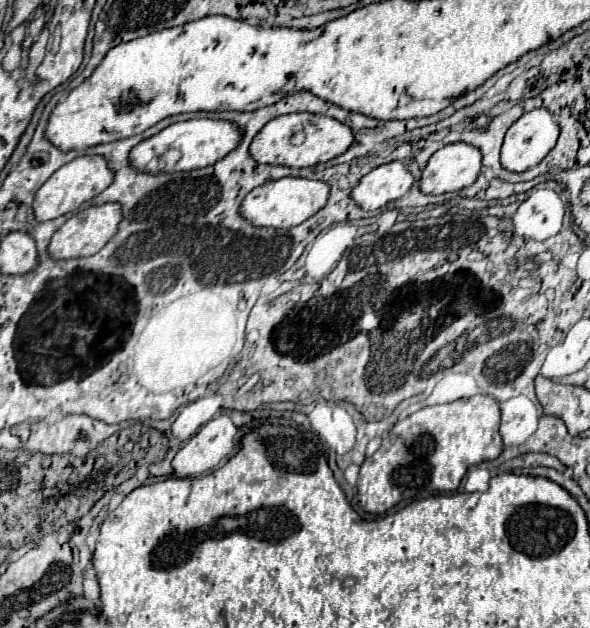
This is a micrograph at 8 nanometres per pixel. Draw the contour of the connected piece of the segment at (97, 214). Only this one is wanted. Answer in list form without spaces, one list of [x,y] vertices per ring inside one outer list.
[[[111,201],[107,205],[93,205],[79,213],[75,213],[51,239],[49,253],[55,259],[71,259],[71,257],[89,257],[97,253],[119,229],[119,221],[123,221],[123,205],[119,201]]]

